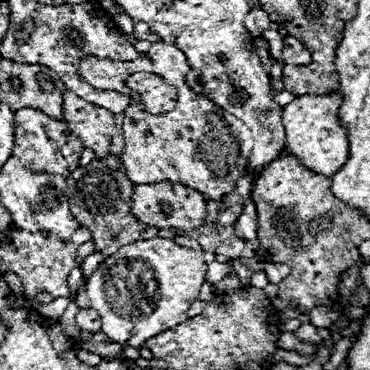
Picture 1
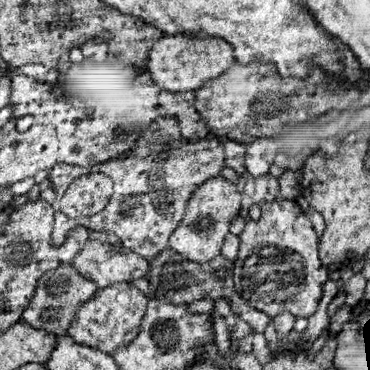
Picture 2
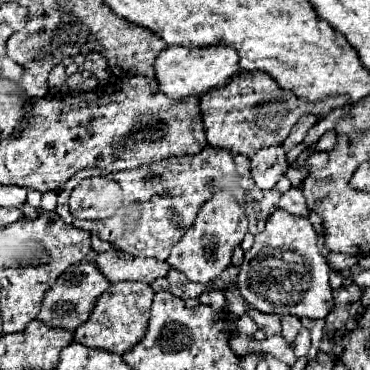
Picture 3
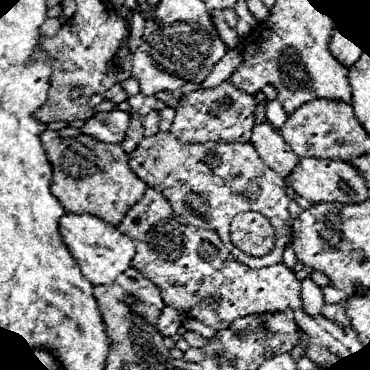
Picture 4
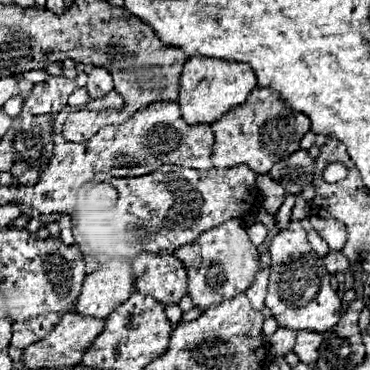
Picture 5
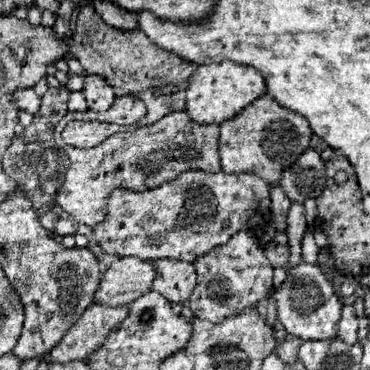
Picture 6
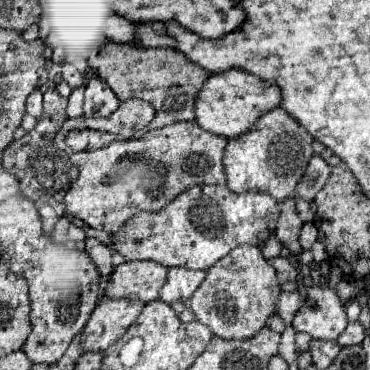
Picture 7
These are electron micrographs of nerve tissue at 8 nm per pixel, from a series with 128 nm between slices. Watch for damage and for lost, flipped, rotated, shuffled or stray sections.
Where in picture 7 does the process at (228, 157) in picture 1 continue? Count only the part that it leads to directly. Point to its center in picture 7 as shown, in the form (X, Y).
(202, 225)

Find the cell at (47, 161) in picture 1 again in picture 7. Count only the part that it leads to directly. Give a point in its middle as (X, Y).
(159, 346)

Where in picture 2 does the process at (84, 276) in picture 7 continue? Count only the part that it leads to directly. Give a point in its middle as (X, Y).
(21, 250)

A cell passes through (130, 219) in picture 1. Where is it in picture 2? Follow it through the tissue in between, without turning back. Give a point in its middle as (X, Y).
(178, 281)

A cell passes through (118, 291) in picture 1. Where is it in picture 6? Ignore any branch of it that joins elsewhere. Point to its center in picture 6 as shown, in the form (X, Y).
(307, 307)

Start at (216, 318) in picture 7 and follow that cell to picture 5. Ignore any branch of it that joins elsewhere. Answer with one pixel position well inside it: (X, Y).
(221, 264)

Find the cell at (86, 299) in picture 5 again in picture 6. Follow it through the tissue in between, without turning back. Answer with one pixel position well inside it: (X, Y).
(127, 278)

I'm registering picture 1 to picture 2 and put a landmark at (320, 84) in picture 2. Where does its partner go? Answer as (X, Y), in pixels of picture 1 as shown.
(324, 287)

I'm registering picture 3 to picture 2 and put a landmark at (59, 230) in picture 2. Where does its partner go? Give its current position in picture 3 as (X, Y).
(62, 230)

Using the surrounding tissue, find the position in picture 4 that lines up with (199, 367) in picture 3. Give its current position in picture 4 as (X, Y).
(306, 49)

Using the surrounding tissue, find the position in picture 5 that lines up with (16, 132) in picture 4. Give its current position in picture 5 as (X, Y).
(335, 99)

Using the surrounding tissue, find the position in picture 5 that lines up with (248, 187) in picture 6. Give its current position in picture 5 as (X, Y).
(248, 191)

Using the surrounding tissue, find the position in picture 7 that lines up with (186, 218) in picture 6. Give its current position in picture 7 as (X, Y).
(185, 223)

